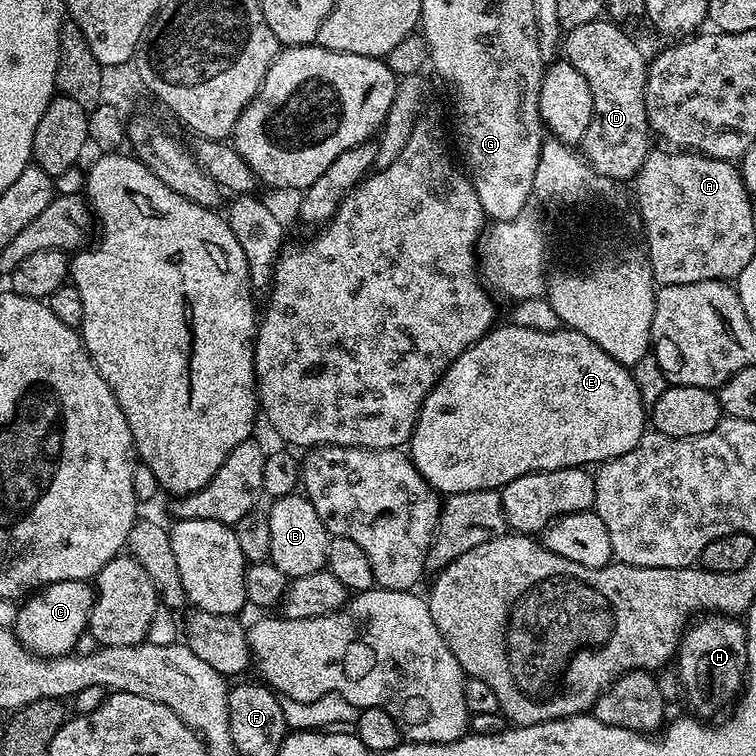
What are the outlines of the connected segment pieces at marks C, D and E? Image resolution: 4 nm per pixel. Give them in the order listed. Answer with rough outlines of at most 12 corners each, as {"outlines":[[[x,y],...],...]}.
{"outlines":[[[47,584],[16,609],[20,645],[69,655],[87,629],[93,585]],[[608,18],[567,29],[562,56],[594,98],[578,145],[610,182],[648,157],[649,61]],[[567,326],[493,327],[420,407],[445,497],[638,446],[631,371]]]}

